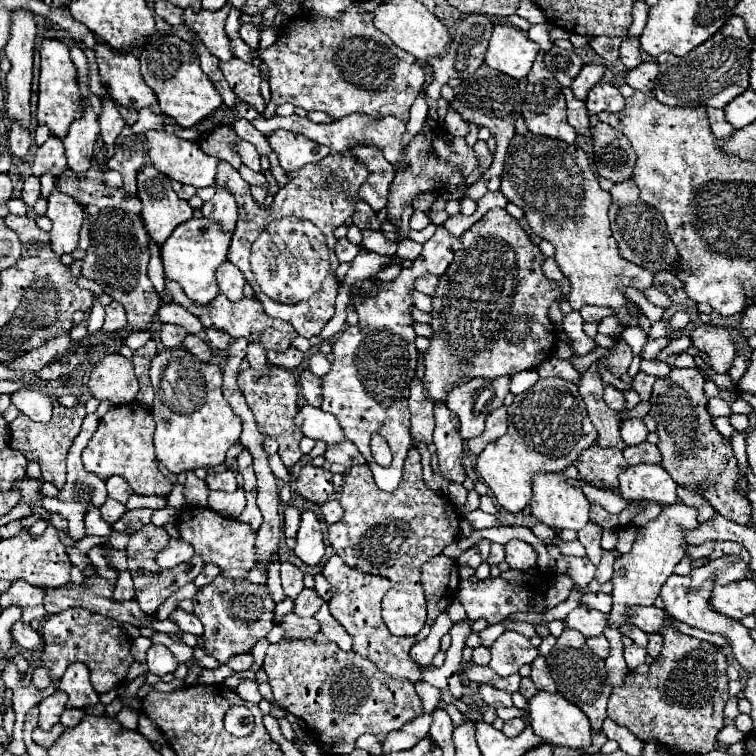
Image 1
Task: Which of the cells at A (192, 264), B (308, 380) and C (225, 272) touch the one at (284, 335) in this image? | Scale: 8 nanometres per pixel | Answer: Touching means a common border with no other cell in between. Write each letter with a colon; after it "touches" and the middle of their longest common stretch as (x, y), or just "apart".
A: touches (187, 296)
B: apart
C: touches (228, 298)

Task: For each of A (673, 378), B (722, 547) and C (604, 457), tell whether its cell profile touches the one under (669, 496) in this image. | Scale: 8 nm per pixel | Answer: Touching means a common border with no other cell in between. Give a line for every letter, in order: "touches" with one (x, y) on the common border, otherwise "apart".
A: touches (668, 474)
B: apart
C: touches (619, 474)

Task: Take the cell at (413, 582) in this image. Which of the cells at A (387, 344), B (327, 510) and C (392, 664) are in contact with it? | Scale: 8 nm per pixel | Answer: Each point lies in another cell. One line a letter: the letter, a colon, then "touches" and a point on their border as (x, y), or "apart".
A: touches (400, 479)
B: touches (341, 514)
C: touches (382, 597)

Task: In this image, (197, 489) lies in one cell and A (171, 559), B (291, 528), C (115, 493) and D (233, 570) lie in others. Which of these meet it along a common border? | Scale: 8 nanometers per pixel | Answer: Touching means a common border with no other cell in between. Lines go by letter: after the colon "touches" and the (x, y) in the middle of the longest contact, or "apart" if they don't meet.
A: apart
B: apart
C: apart
D: touches (196, 505)

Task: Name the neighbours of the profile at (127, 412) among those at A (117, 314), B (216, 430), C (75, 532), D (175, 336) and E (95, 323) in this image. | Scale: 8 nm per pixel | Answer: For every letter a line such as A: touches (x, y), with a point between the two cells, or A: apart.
A: apart
B: touches (153, 434)
C: touches (82, 453)
D: apart
E: apart

